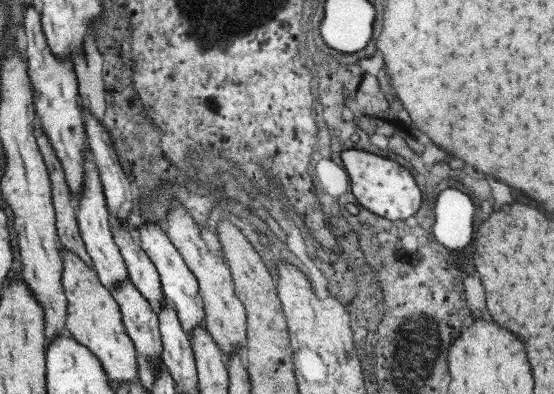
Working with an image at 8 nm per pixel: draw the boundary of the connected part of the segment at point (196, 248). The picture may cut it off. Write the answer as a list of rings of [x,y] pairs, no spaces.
[[[178,199],[171,202],[171,210],[166,216],[166,233],[175,246],[175,249],[182,255],[187,268],[191,270],[198,281],[199,293],[203,300],[205,310],[205,327],[215,340],[215,343],[224,353],[226,360],[231,352],[239,352],[240,348],[246,344],[246,309],[243,302],[234,292],[234,281],[232,273],[225,258],[221,259],[213,254],[205,240],[201,238],[201,230],[195,224],[195,220],[187,208],[185,208]]]

